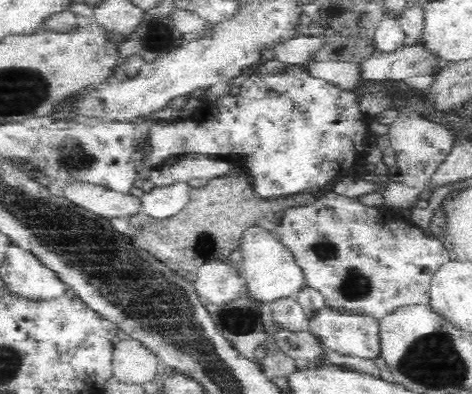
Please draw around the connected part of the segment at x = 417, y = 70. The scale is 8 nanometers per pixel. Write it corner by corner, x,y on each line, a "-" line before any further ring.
423,43
410,46
402,46
392,53
382,53
374,51
367,59
362,60
363,79
372,81
384,81
389,79
391,83
404,80
406,77
418,77
418,75
434,75
443,65
443,60
439,55
433,53

